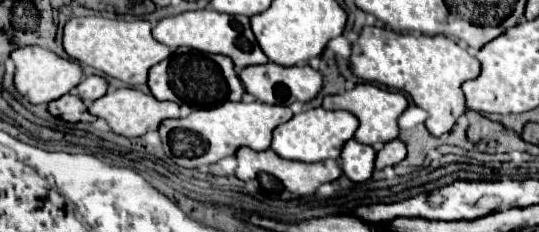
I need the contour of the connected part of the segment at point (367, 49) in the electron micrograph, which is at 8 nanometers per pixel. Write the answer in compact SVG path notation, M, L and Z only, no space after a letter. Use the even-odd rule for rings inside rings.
M363 27L359 39L351 43L349 69L359 79L409 93L415 105L427 111L425 127L429 133L439 137L449 133L457 117L463 115L465 97L461 83L479 75L479 61L465 47L443 35L401 35L383 27Z

